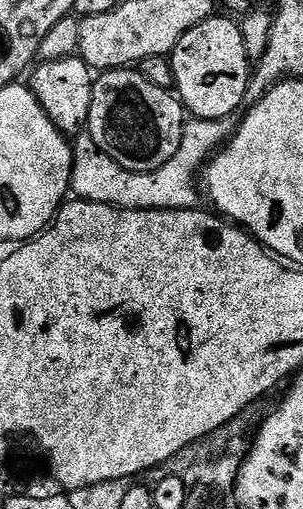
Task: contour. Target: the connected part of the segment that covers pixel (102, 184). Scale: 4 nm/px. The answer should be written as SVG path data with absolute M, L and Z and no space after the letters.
M189 119L184 126L178 154L174 154L174 158L170 158L166 166L158 166L158 170L153 172L131 172L118 166L114 158L98 150L92 136L81 134L75 137L72 144L71 195L78 200L109 204L115 208L140 208L143 212L151 208L196 208L198 177L203 173L208 161L228 143L233 131L234 124L231 119Z

